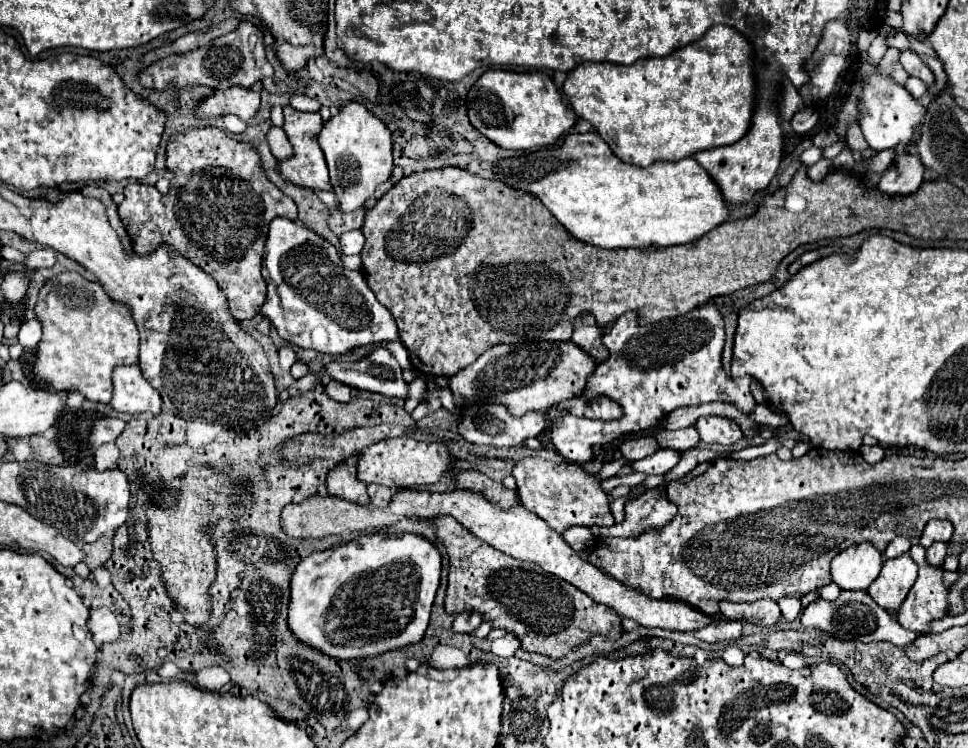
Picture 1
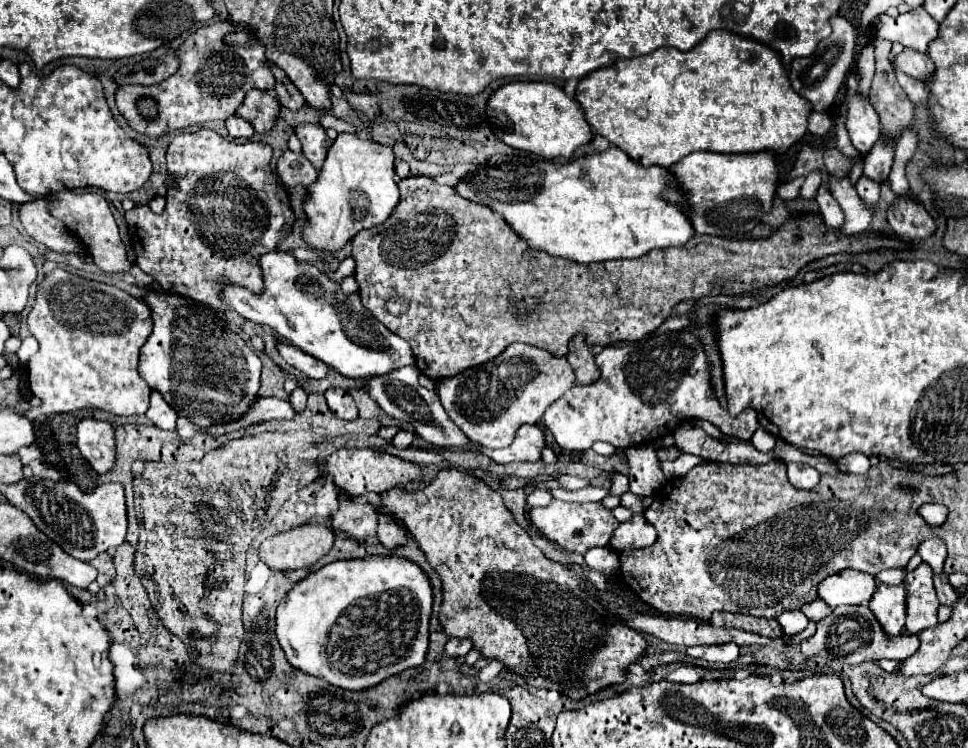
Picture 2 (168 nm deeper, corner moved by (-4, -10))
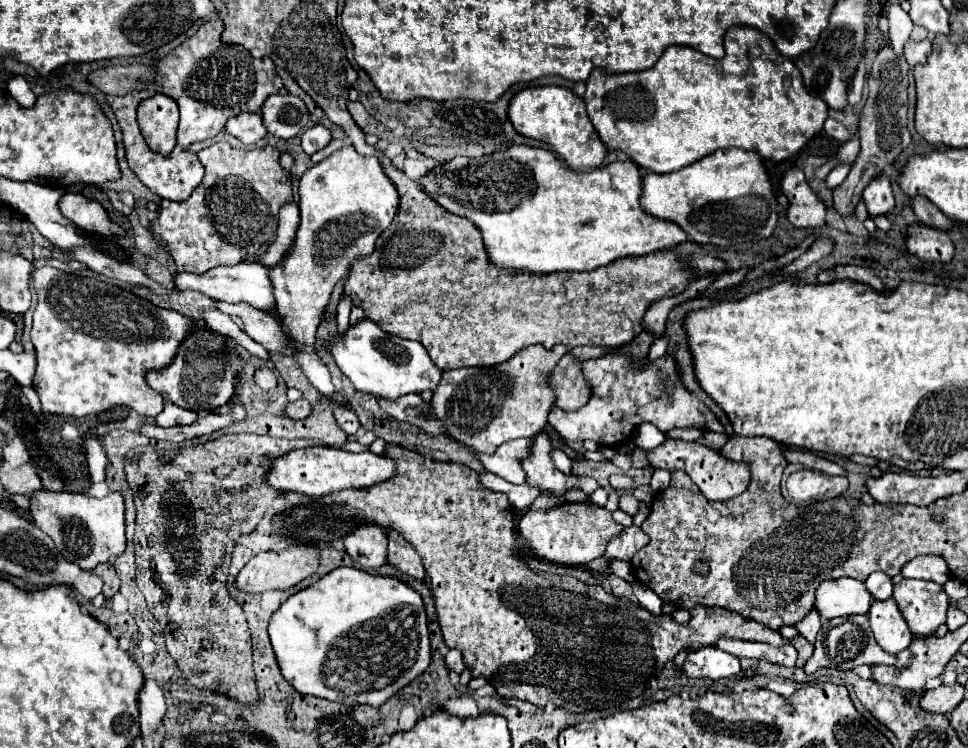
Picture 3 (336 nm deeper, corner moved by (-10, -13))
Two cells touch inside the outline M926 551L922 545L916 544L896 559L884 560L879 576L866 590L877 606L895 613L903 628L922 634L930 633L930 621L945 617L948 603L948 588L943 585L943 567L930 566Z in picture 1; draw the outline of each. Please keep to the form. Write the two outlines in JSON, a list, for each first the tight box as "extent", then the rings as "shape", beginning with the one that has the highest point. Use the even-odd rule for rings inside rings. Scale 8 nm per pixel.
[{"extent":[895,544,948,633],"shape":[[[920,544],[912,545],[909,555],[918,567],[918,576],[915,584],[911,587],[909,594],[901,604],[901,608],[895,612],[895,616],[900,625],[910,631],[930,633],[930,621],[945,617],[948,603],[948,588],[943,585],[943,567],[933,567],[927,563],[927,550]]]},{"extent":[866,552,918,613],"shape":[[[907,552],[896,559],[884,560],[879,576],[866,591],[877,606],[895,613],[901,608],[917,576],[918,567]]]}]

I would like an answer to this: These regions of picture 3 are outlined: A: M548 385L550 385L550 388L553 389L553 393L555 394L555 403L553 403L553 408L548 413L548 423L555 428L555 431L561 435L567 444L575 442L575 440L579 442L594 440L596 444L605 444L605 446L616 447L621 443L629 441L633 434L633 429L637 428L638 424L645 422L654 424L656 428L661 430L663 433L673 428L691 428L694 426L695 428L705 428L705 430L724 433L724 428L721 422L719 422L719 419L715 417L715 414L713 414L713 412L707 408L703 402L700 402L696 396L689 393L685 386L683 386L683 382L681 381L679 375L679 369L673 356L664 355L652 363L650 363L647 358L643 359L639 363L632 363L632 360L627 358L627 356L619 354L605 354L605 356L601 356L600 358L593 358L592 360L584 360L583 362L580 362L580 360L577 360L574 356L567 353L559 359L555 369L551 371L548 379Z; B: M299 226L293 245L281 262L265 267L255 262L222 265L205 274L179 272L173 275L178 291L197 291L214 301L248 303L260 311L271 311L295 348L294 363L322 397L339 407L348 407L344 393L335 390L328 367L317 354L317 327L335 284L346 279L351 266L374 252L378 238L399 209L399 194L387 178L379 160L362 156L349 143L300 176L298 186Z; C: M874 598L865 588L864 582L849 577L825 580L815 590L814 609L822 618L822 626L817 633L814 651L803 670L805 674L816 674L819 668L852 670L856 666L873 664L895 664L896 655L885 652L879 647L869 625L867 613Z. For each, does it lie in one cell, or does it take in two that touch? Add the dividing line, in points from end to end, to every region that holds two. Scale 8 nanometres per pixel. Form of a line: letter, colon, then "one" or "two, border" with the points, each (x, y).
A: two, border (582, 362), (580, 370), (590, 388), (588, 400), (573, 411), (553, 408)
B: two, border (270, 267), (268, 275), (272, 286), (275, 315)
C: two, border (865, 615), (841, 615), (822, 620)

